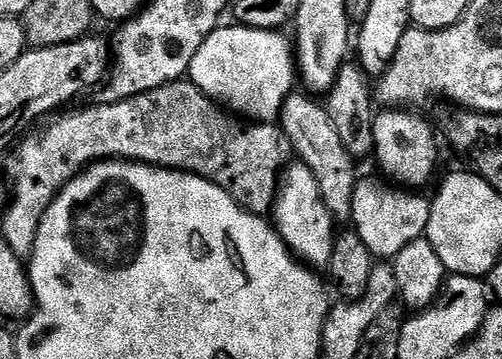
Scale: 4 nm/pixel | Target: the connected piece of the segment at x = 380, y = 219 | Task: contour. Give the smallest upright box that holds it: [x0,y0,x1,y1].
[352,180,432,260]

